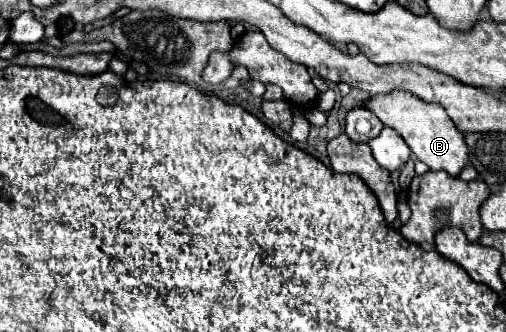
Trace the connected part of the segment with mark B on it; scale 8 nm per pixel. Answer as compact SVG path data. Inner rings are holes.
M395 91L395 93L371 95L369 99L363 101L363 107L371 109L383 121L385 127L391 127L397 133L401 133L401 137L405 139L405 143L409 145L413 155L419 161L423 161L431 171L441 171L443 169L449 175L457 177L461 173L461 169L469 163L463 133L457 131L457 127L447 117L447 113L441 105L419 101L417 97L411 97L411 93Z

